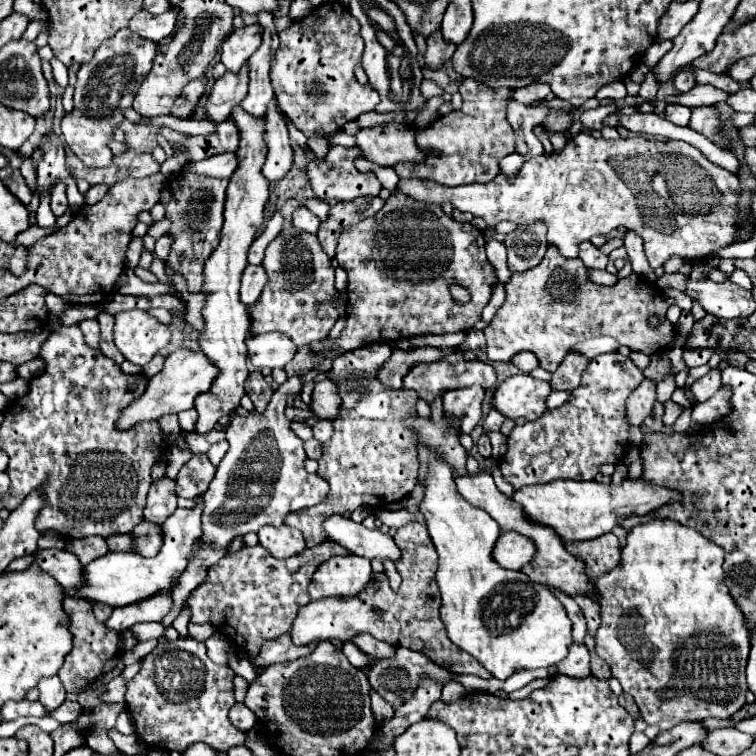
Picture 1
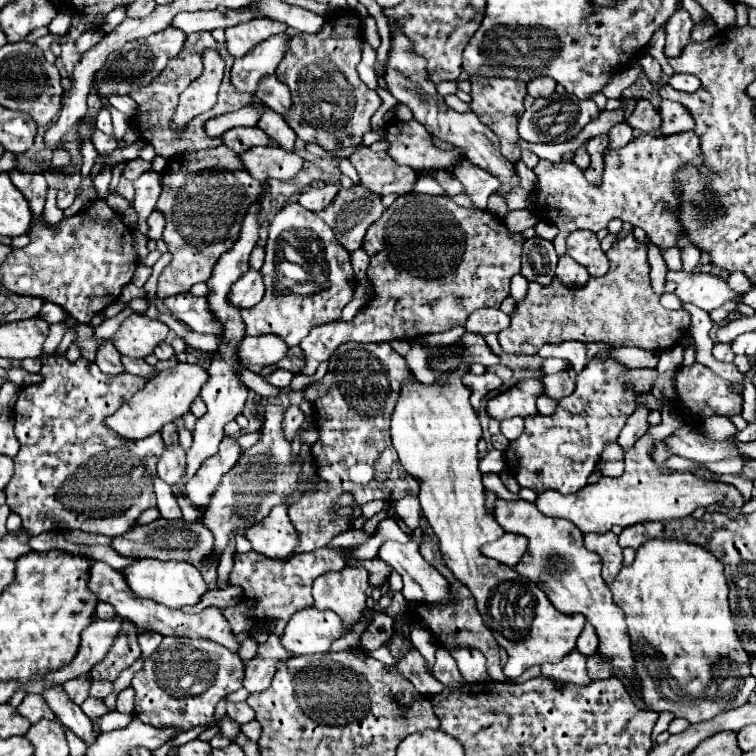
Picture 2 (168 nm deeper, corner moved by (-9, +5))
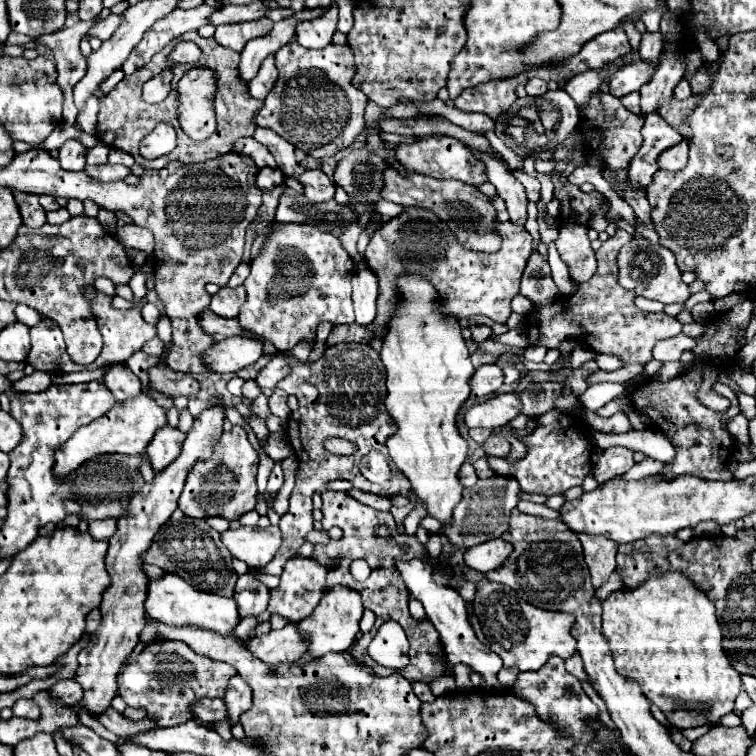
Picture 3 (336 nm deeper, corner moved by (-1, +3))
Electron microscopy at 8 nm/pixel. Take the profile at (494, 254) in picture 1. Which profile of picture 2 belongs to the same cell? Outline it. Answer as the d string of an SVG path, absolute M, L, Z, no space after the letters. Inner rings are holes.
M515 274L511 278L511 296L519 302L527 294L527 280L523 280L523 274Z

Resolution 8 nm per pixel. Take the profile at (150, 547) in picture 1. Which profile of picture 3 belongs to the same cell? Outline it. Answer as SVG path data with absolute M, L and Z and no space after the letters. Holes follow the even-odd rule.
M197 520L197 526L189 522L181 522L181 524L167 522L155 536L149 552L145 554L145 562L157 564L165 572L179 574L183 580L187 580L187 584L211 594L233 596L235 582L239 578L231 566L233 562L231 552L227 552L227 548L223 546L219 532L213 530L205 520Z

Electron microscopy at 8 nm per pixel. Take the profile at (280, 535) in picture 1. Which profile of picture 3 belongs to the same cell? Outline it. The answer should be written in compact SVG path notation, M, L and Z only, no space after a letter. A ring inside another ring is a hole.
M241 526L237 530L223 532L221 542L235 558L243 560L249 568L259 568L269 564L277 554L281 546L281 530L279 526Z

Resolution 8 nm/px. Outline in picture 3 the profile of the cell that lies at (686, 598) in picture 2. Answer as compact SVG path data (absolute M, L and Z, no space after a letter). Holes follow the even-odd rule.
M671 572L671 576L655 576L635 588L635 592L617 590L603 602L603 636L609 642L615 668L621 676L639 684L641 694L655 704L675 728L697 728L717 724L725 714L735 710L735 698L741 692L741 676L733 670L727 652L721 648L721 628L715 606L687 576Z

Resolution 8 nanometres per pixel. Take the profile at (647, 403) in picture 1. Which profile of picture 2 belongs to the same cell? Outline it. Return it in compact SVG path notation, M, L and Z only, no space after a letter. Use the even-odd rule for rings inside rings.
M639 404L635 408L635 412L627 418L627 422L625 422L625 426L623 426L621 434L619 434L619 442L617 442L623 450L631 448L635 444L635 440L645 434L645 430L649 428L649 420L647 420L649 414L651 414L651 410L647 406L643 406L643 404Z

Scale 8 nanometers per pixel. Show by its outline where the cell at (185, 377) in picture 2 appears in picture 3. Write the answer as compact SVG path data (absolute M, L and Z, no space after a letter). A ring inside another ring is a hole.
M145 392L135 396L135 400L127 400L127 404L115 404L105 416L93 420L91 424L79 428L71 440L61 444L55 454L55 478L65 478L69 472L77 470L79 464L85 464L87 460L93 460L103 454L125 454L125 456L137 456L143 454L151 438L155 436L157 428L167 424L165 410L155 404L153 398L149 398Z

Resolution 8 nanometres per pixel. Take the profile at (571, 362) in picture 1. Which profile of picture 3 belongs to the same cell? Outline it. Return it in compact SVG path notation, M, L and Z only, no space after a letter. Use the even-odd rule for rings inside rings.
M539 382L531 384L525 392L519 394L521 400L521 414L529 418L537 418L553 408L555 398L561 394L563 384L559 382Z

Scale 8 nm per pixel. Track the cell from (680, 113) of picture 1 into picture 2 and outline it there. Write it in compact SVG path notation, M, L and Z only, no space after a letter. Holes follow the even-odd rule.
M661 100L659 110L661 110L661 116L663 116L661 134L675 134L675 132L683 132L683 130L693 130L695 128L693 118L691 118L689 110L683 108L683 104Z

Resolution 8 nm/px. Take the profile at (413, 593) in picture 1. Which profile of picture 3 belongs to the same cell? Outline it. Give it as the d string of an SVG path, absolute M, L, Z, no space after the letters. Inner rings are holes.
M293 622L283 630L271 630L269 634L255 636L247 642L247 650L269 668L297 662L303 656L303 644L299 644L299 630Z

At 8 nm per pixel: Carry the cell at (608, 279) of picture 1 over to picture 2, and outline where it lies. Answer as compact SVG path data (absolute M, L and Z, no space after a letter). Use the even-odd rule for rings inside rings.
M561 256L559 258L559 266L557 266L557 278L565 284L573 284L573 286L581 286L581 284L586 284L590 278L589 272L577 264L571 256Z

